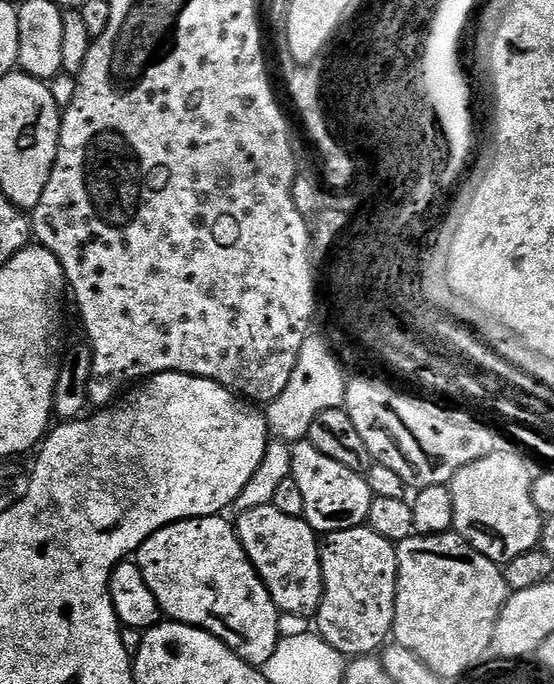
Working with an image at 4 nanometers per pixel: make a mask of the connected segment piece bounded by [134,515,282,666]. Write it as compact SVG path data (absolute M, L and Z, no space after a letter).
M223 515L202 516L198 520L180 520L176 524L166 526L155 532L135 552L134 559L142 570L142 578L146 578L146 586L154 590L154 598L158 598L161 613L169 621L206 630L214 634L214 638L230 646L230 650L234 650L234 654L241 656L247 664L262 666L270 662L270 654L274 654L278 642L282 639L282 613L270 598L242 542L236 537L235 527L229 521L227 524L224 519Z

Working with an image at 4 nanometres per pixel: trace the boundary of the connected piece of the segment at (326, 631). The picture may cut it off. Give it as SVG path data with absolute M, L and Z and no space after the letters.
M367 526L329 532L320 540L320 565L324 597L314 617L315 631L346 658L379 653L392 636L396 545Z

